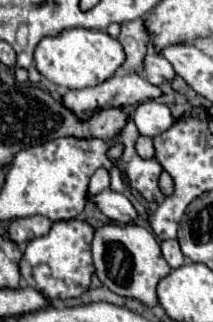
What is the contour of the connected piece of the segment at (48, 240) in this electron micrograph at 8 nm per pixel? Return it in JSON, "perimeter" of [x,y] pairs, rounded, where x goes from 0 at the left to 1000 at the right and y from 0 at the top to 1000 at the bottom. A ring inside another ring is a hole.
{"perimeter":[[[394,683],[254,689],[216,733],[141,745],[94,807],[94,851],[131,888],[188,901],[235,932],[357,925],[413,901],[441,826],[423,789],[441,708]]]}

